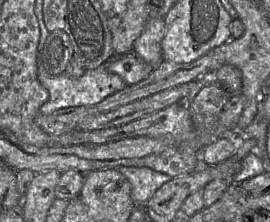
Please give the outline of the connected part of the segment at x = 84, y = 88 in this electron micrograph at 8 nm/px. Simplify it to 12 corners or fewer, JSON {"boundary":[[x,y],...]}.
{"boundary":[[109,60],[78,78],[38,67],[49,92],[39,112],[95,106],[126,88]]}

